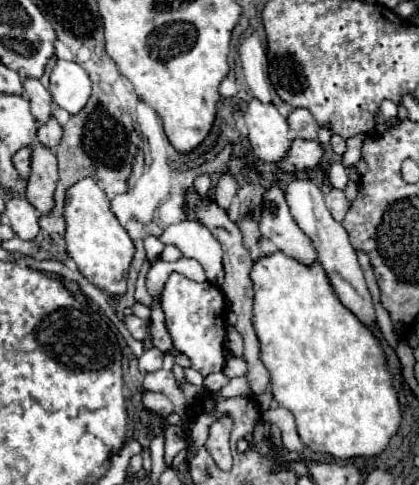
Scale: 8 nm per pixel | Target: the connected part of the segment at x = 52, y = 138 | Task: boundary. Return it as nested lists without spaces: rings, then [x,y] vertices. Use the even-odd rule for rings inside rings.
[[[51,116],[51,120],[47,120],[47,124],[41,124],[37,128],[37,138],[47,148],[55,148],[59,144],[59,140],[61,140],[61,134],[63,134],[61,126],[53,116]]]

